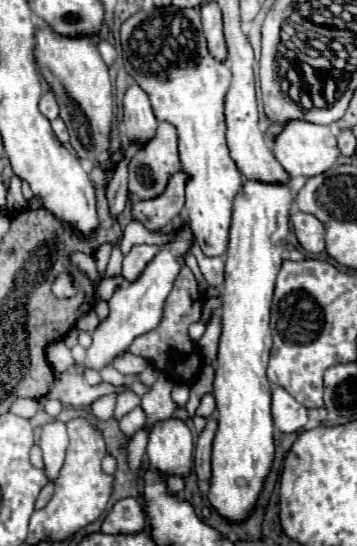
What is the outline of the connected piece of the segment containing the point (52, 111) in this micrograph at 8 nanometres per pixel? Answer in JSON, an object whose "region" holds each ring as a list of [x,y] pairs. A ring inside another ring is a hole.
{"region":[[[47,92],[47,94],[41,98],[39,106],[41,106],[41,108],[39,108],[41,114],[43,114],[47,120],[55,120],[55,118],[59,116],[59,106],[57,106],[57,102],[55,102],[53,92]]]}

